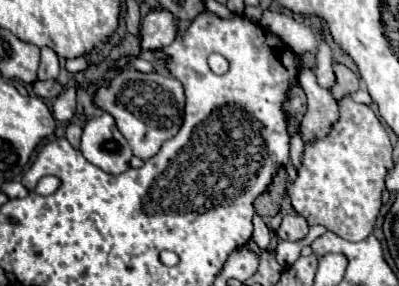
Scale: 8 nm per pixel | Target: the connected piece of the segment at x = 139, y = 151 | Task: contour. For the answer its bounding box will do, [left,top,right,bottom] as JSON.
[94,68,186,160]

